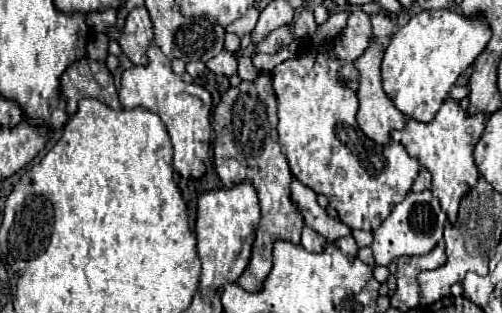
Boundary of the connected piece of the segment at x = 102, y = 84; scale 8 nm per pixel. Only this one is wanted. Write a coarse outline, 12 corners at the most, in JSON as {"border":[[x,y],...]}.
{"border":[[95,34],[89,56],[61,78],[69,116],[81,98],[93,96],[121,110],[103,58],[107,36]]}

